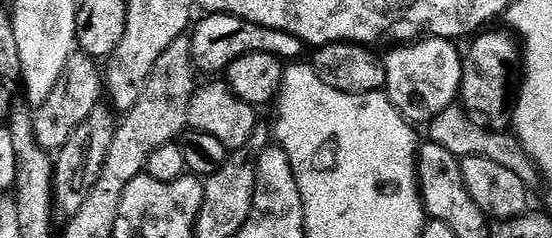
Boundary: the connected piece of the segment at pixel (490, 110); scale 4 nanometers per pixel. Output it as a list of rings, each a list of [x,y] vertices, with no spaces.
[[[502,29],[503,31],[488,30],[478,33],[472,39],[474,42],[470,44],[469,51],[467,49],[464,51],[461,60],[459,98],[464,109],[470,115],[476,116],[489,124],[501,124],[497,122],[503,121],[504,118],[506,121],[507,111],[515,98],[515,74],[513,78],[513,69],[516,66],[518,69],[522,65],[523,50],[518,39],[512,33],[506,32],[504,29]]]

